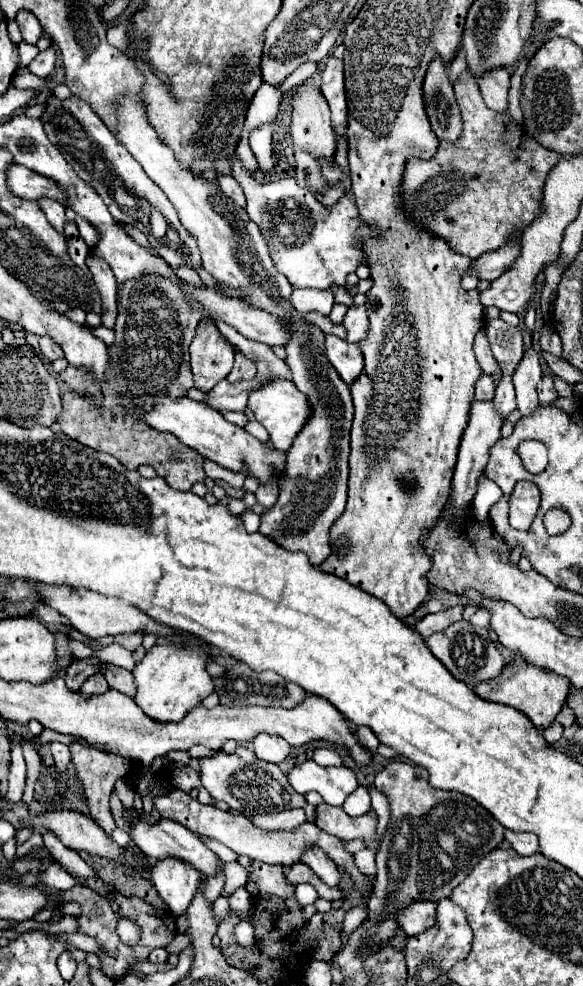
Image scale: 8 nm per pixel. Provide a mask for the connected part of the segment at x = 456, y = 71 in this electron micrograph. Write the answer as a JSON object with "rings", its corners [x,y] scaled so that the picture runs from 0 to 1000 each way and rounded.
{"rings":[[[792,48],[787,49],[786,54],[779,61],[768,67],[770,70],[770,81],[779,86],[789,77],[789,75],[801,70],[798,61],[798,55]]]}

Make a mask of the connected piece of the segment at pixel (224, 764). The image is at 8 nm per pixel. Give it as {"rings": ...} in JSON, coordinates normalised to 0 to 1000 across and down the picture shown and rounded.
{"rings":[[[408,757],[405,763],[398,765],[374,761],[364,767],[350,767],[340,771],[343,771],[346,797],[360,803],[364,809],[388,813],[398,822],[449,826],[449,824],[484,824],[525,817],[521,807],[504,803],[504,799],[494,795],[480,779],[449,779],[449,773],[439,769],[439,765],[419,757]]]}

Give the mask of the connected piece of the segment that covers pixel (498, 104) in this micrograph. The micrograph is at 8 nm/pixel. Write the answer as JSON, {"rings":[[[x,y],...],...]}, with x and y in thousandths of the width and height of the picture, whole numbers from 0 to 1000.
{"rings":[[[858,69],[851,73],[837,73],[837,77],[823,77],[820,87],[837,110],[847,110],[851,114],[871,112],[871,91],[875,91],[871,71]]]}

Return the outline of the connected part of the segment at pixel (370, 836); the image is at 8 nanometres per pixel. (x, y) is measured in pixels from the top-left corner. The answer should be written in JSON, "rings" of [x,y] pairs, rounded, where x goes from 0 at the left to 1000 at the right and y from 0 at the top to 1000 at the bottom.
{"rings":[[[549,815],[545,817],[545,832],[542,838],[549,838],[556,844],[583,850],[583,852],[607,852],[617,850],[631,860],[648,860],[648,844],[645,844],[645,824],[635,822],[631,826],[617,830],[597,828],[587,819],[566,817],[566,815]]]}

